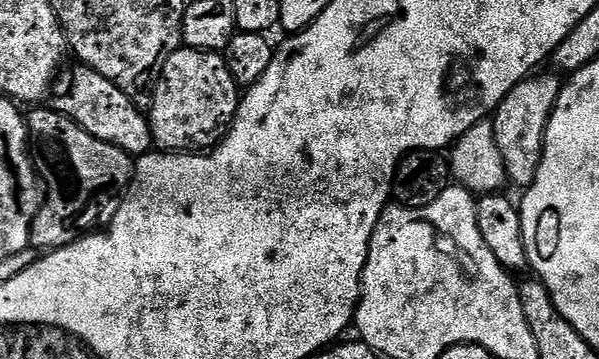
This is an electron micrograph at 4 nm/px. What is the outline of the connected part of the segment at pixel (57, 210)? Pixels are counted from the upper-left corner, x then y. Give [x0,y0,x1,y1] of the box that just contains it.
[28,107,135,251]

